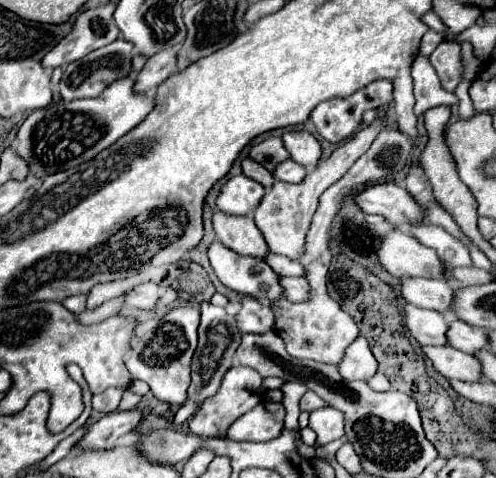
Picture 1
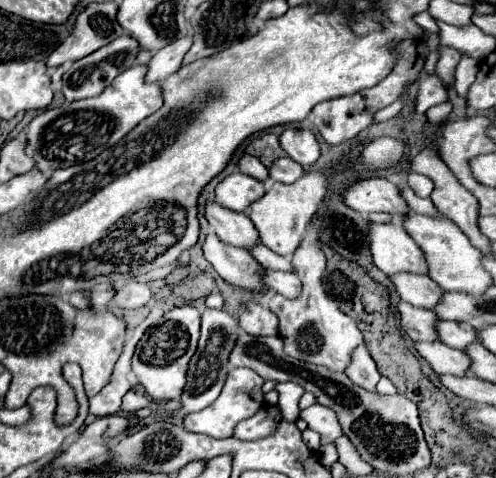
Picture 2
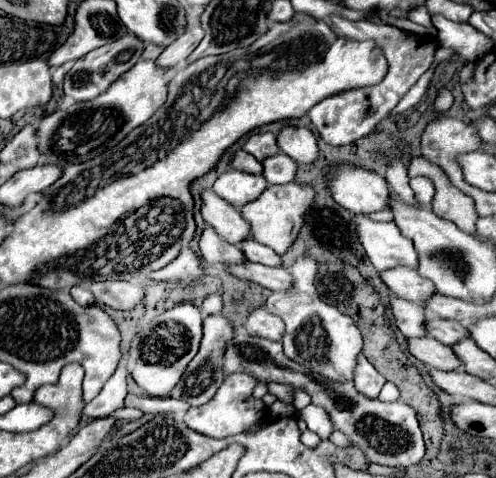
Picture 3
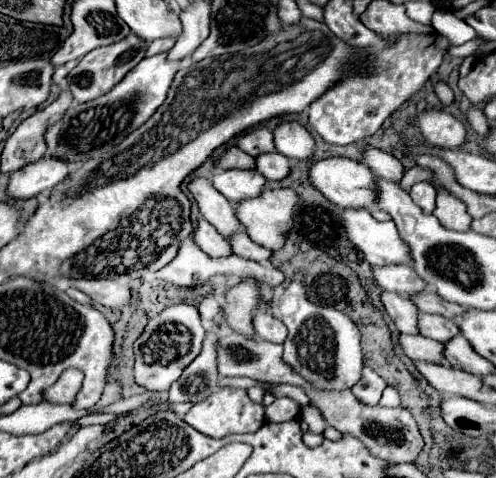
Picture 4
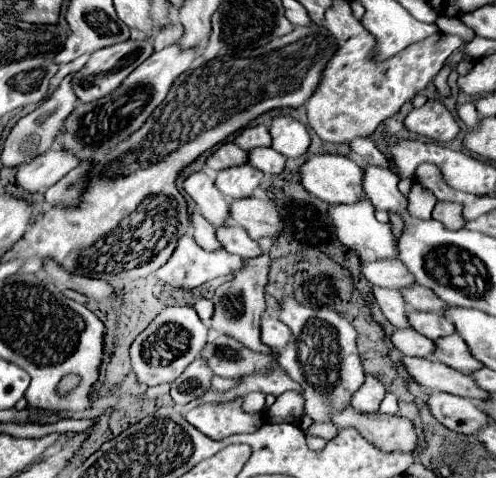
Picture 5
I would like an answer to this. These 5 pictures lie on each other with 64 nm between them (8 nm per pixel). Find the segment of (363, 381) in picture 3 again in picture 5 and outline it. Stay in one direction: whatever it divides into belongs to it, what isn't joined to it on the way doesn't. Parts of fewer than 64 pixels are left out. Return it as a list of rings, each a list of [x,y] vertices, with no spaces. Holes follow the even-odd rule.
[[[366,376],[364,388],[360,388],[360,392],[356,392],[356,396],[352,398],[352,408],[362,414],[374,414],[378,412],[384,396],[386,396],[384,384],[380,384],[374,376]]]

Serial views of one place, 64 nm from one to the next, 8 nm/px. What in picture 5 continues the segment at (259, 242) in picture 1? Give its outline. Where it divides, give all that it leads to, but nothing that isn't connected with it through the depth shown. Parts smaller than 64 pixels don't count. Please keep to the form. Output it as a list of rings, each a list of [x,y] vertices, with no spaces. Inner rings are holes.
[[[204,170],[192,172],[184,180],[184,190],[190,194],[190,198],[196,202],[200,214],[210,224],[224,224],[228,220],[228,200],[216,188],[212,176],[208,176]]]

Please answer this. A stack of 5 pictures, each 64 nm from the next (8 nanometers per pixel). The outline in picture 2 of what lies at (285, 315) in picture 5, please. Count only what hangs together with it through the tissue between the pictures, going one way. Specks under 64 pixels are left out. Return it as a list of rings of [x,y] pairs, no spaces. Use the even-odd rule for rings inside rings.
[[[318,212],[310,230],[304,236],[304,242],[300,244],[300,248],[294,252],[294,258],[292,258],[294,272],[302,282],[300,296],[284,298],[280,294],[274,294],[268,302],[268,308],[280,320],[280,338],[282,340],[286,338],[284,352],[288,356],[302,358],[304,362],[318,364],[318,366],[324,366],[332,372],[344,374],[346,366],[350,364],[354,348],[362,344],[362,332],[358,330],[356,322],[350,316],[346,316],[344,312],[338,310],[336,299],[332,299],[331,295],[325,290],[323,279],[326,260],[324,260],[324,254],[322,254],[318,240],[316,240],[318,232],[320,232],[322,214],[324,212]]]

